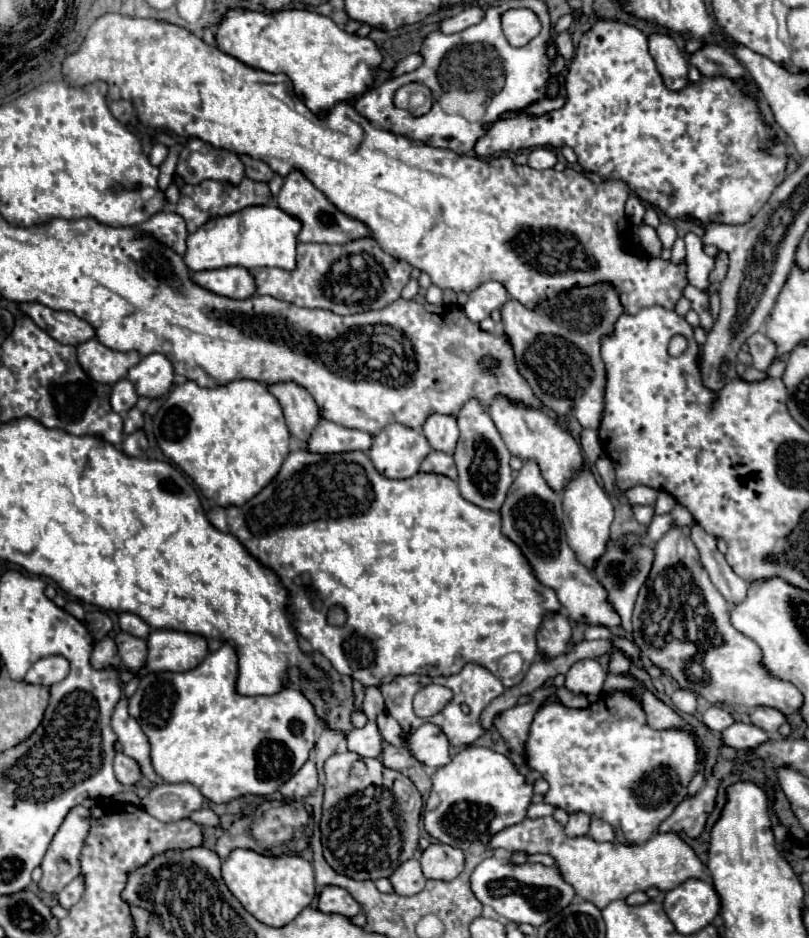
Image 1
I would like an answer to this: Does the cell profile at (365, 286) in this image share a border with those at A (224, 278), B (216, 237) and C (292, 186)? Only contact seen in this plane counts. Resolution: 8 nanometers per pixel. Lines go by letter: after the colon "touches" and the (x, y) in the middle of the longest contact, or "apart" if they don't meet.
A: touches (256, 284)
B: touches (283, 269)
C: touches (333, 243)

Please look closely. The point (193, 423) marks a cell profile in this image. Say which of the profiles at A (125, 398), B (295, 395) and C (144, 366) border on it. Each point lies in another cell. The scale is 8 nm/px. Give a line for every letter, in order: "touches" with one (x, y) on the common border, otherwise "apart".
A: apart
B: touches (281, 410)
C: touches (170, 388)

